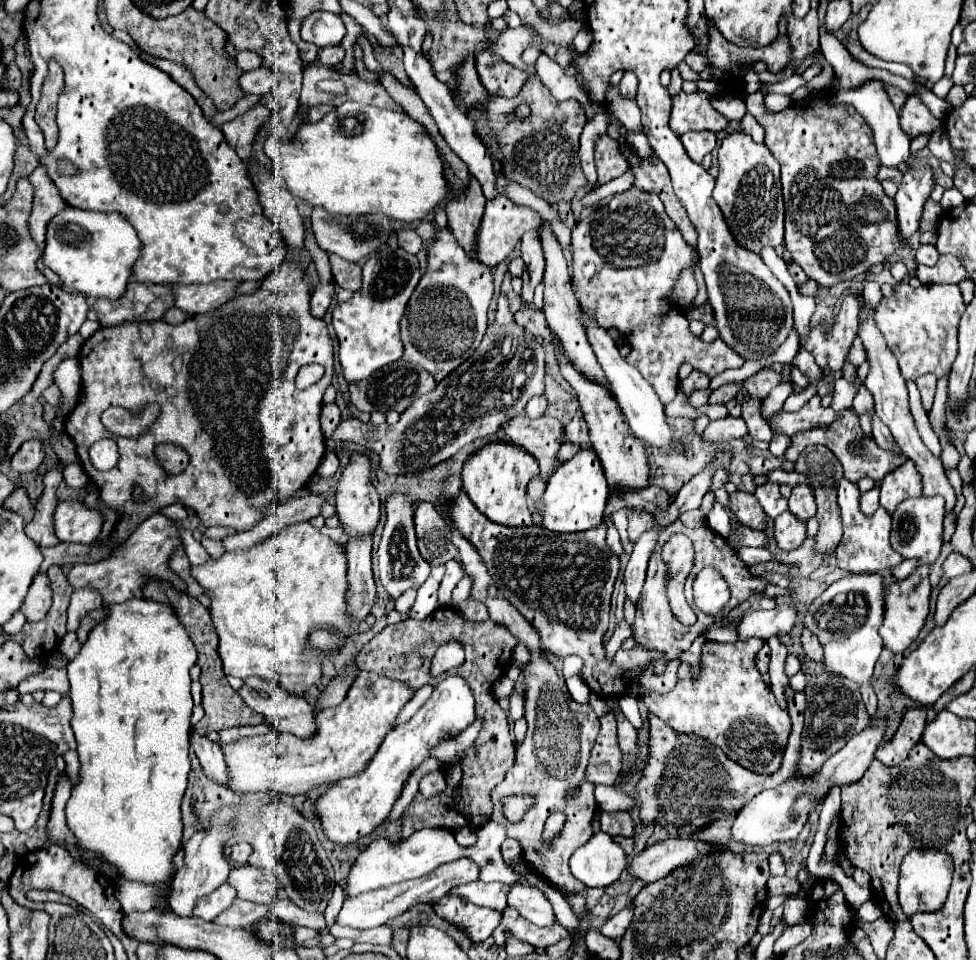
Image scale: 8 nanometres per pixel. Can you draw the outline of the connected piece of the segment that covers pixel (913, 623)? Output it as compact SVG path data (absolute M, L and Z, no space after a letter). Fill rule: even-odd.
M922 565L907 579L897 581L887 587L885 593L885 621L879 627L879 635L883 639L883 645L895 653L901 655L919 635L921 627L925 625L925 619L929 615L929 597L931 597L931 583L929 583L929 565Z

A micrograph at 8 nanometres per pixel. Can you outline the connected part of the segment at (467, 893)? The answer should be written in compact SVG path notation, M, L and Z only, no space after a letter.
M467 883L451 889L450 893L454 896L463 897L469 903L475 905L487 905L493 909L505 909L507 907L507 887L503 883Z

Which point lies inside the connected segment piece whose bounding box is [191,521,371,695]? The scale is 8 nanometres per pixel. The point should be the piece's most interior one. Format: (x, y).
(267, 601)

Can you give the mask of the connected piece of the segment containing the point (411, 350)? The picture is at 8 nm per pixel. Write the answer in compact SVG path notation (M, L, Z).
M443 229L433 237L433 245L427 249L427 255L427 273L415 287L407 303L405 317L401 319L401 339L405 345L403 359L413 365L421 365L439 383L477 351L487 329L493 277L489 267L477 263L459 247L449 229Z

